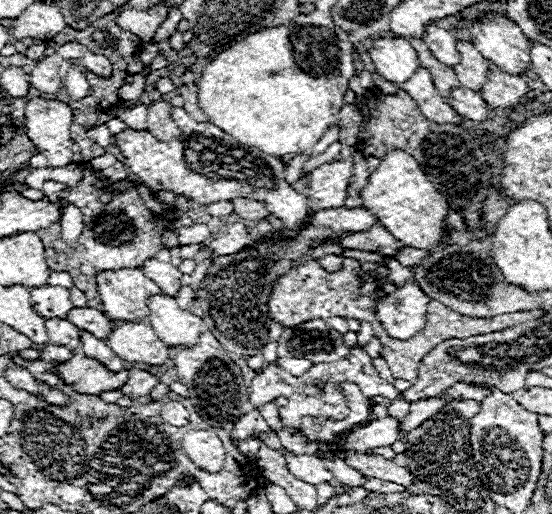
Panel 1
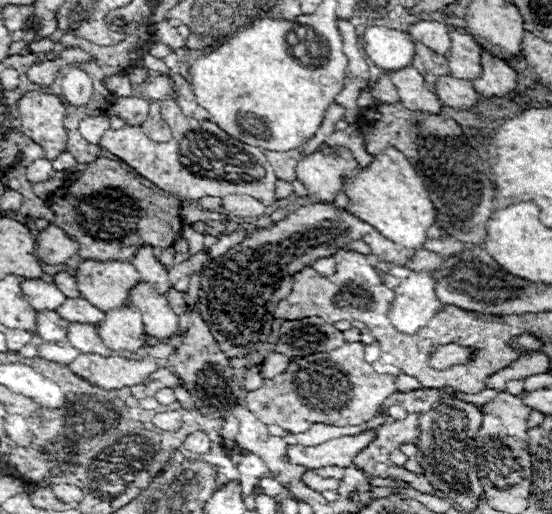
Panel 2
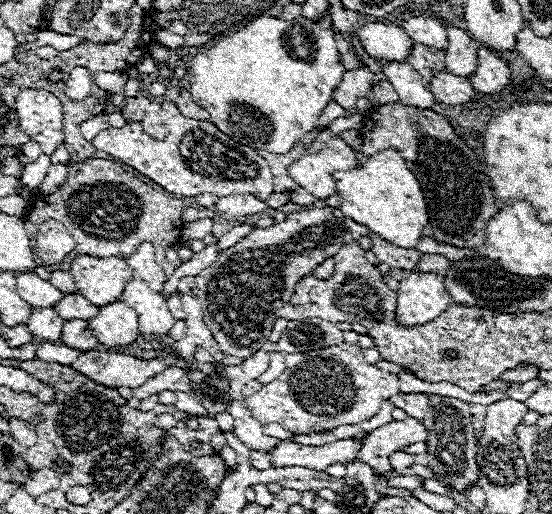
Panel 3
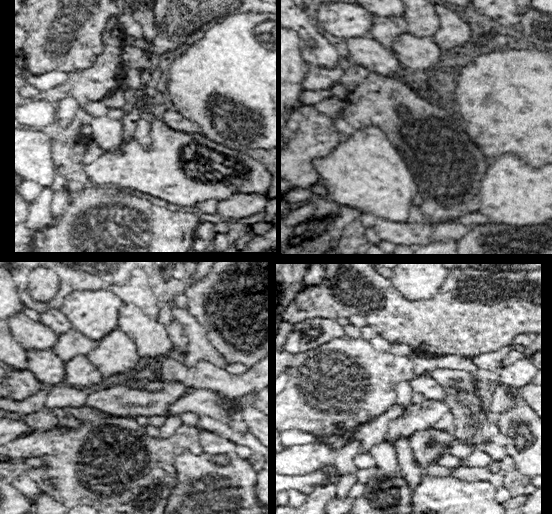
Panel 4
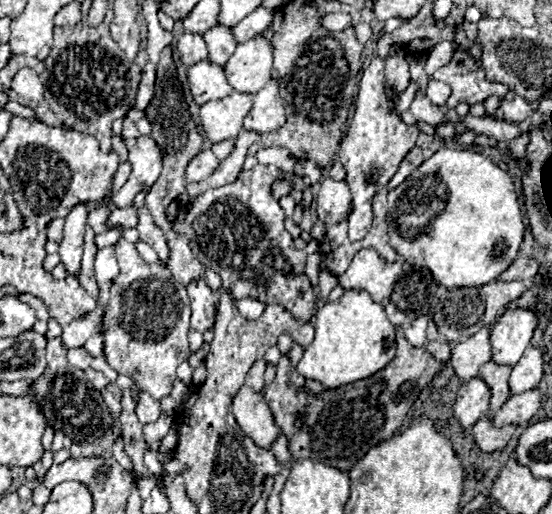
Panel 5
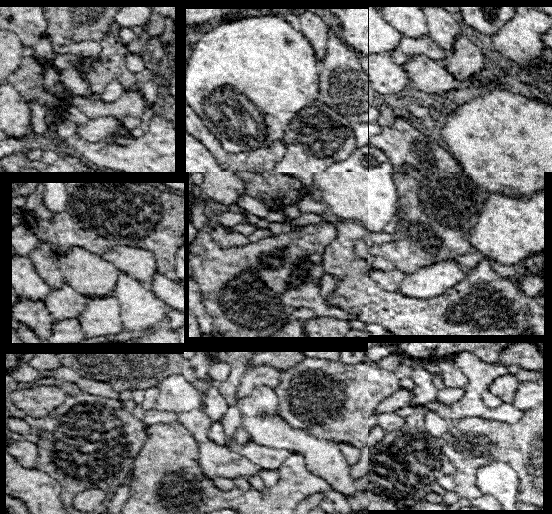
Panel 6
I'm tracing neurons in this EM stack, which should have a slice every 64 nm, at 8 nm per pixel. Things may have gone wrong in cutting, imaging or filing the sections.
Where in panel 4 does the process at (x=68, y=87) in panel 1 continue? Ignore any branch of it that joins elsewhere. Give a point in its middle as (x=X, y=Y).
(x=68, y=107)

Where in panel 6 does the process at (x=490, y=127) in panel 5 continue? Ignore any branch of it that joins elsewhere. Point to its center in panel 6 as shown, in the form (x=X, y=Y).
(x=156, y=27)

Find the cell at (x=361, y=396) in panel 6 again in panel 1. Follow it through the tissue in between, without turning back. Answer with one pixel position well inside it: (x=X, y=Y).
(x=317, y=394)

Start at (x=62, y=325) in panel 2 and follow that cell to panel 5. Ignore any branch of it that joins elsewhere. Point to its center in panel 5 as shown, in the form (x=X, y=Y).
(x=203, y=16)

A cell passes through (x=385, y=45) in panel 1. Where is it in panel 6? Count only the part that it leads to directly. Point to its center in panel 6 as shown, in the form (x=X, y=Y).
(x=362, y=26)

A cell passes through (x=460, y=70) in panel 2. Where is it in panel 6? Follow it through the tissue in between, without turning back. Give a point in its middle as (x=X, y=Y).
(x=442, y=28)

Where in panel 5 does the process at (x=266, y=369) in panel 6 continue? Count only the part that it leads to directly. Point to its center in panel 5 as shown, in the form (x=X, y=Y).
(x=150, y=234)

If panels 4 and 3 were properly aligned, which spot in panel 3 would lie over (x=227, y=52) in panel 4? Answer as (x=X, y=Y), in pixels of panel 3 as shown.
(x=249, y=49)

